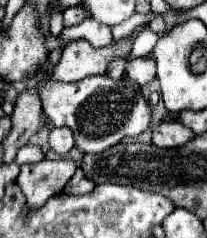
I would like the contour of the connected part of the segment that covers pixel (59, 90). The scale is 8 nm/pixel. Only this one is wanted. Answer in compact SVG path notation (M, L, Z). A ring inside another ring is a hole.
M57 48L49 50L49 64L39 70L47 78L37 84L37 94L43 104L43 112L51 118L53 126L67 126L75 134L75 146L85 154L99 154L107 148L119 144L125 136L139 136L151 122L149 104L141 96L141 88L133 86L129 80L113 80L107 74L89 76L79 82L61 82L51 78L49 74L55 72L59 62Z

